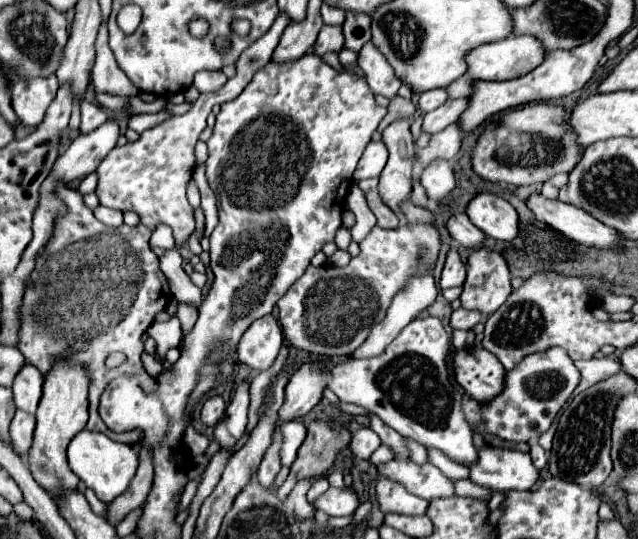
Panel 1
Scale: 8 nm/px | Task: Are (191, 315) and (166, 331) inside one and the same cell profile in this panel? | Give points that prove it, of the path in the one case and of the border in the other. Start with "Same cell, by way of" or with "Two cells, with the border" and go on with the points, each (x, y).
Two cells, with the border (179, 303), (177, 315), (181, 322), (182, 340)

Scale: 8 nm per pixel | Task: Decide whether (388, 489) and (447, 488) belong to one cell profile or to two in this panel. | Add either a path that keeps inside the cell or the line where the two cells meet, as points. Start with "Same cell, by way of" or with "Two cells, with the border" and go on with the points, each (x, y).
Two cells, with the border (379, 473), (400, 482), (401, 485), (406, 487), (408, 492), (424, 498), (429, 503)

